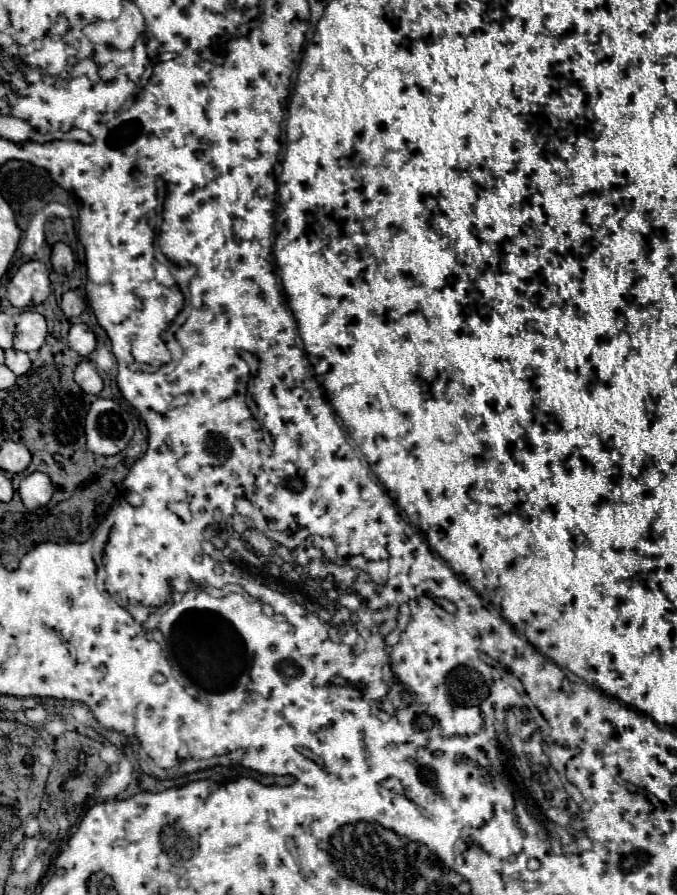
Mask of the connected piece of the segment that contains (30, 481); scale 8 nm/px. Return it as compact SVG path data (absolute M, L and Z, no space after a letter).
M30 473L26 479L22 479L18 487L20 499L28 509L38 509L48 505L48 501L52 499L52 491L54 485L46 473Z

